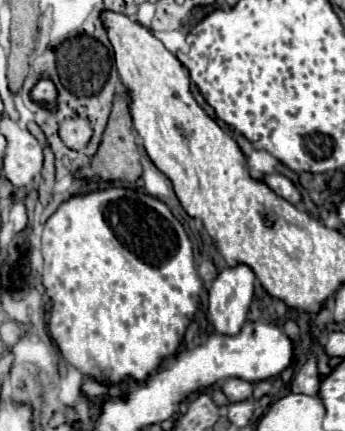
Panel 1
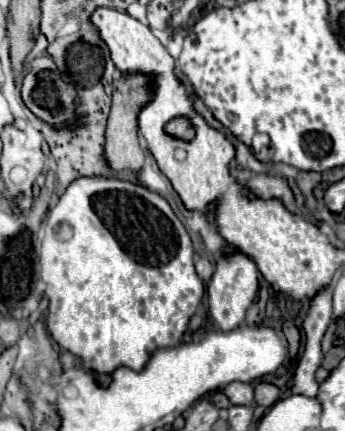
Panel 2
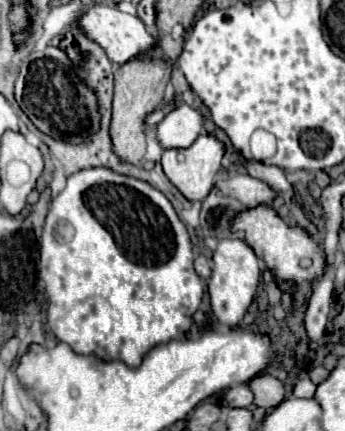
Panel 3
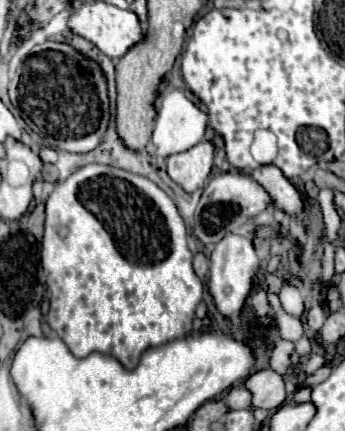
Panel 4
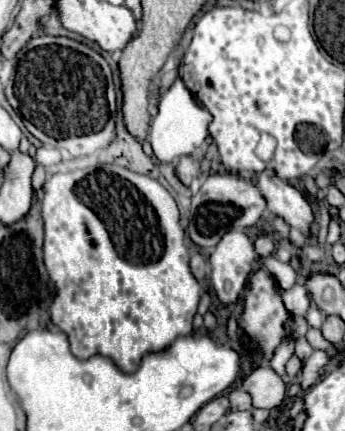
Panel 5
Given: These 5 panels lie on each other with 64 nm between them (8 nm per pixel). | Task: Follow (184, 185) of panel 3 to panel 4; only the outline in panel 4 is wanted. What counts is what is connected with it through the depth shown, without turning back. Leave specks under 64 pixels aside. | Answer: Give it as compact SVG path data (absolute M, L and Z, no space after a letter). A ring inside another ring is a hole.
M206 140L196 144L188 152L172 154L166 158L168 176L188 194L202 190L206 186L212 166L214 166L214 144Z

